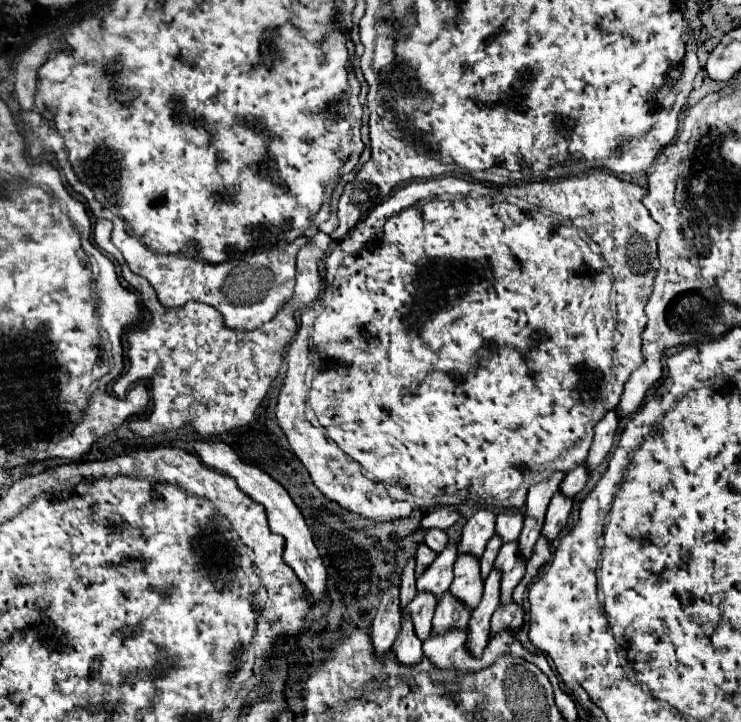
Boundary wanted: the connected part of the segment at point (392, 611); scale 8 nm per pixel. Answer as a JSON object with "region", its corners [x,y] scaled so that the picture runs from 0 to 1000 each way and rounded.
{"region":[[[526,812],[510,837],[510,848],[502,864],[502,889],[507,909],[516,911],[516,906],[529,898],[532,884],[540,873],[540,859],[543,859],[543,842],[540,842],[540,814]]]}

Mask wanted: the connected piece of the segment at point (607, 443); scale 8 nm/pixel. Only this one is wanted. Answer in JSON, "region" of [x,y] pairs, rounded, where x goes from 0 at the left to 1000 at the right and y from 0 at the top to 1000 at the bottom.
{"region":[[[823,568],[804,590],[802,590],[802,612],[799,612],[799,620],[796,620],[796,629],[791,634],[791,643],[794,643],[794,654],[799,654],[802,648],[807,648],[812,643],[812,637],[818,634],[818,629],[823,626],[826,620],[826,612],[829,612],[829,601],[831,601],[831,593],[834,593],[834,584],[837,584],[837,576],[829,568]]]}

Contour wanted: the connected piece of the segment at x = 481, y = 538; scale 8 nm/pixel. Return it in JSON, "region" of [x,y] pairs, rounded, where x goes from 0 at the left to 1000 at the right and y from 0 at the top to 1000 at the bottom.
{"region":[[[645,706],[626,729],[623,745],[618,751],[618,765],[634,765],[648,773],[659,748],[667,742],[667,731],[669,712],[661,706]]]}

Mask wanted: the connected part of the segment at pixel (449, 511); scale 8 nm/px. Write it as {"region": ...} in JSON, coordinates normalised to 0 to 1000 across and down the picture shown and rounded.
{"region":[[[591,701],[591,704],[586,704],[583,709],[578,709],[578,712],[570,717],[570,731],[583,731],[583,729],[588,729],[588,731],[602,734],[602,731],[607,731],[610,726],[615,726],[618,720],[621,720],[621,709],[618,709],[618,706],[613,706],[613,704],[607,704],[607,701]]]}

